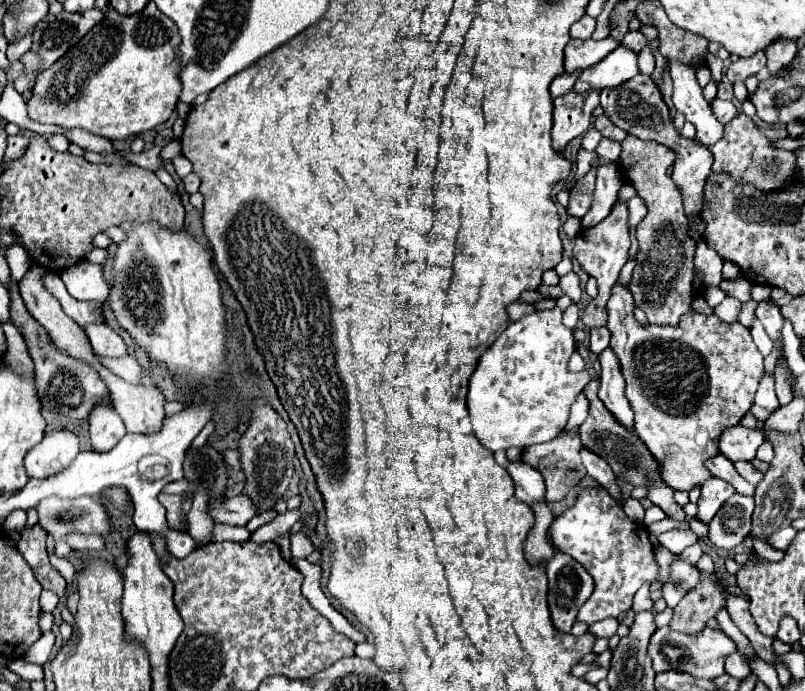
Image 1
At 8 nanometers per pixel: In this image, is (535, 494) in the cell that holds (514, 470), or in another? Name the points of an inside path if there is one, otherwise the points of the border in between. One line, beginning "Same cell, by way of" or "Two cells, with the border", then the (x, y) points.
Same cell, by way of (527, 480)

